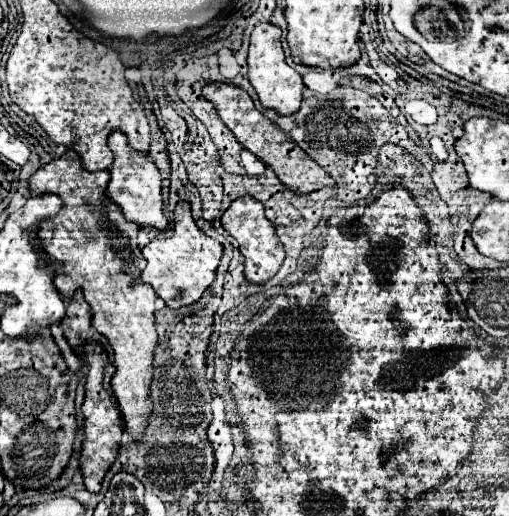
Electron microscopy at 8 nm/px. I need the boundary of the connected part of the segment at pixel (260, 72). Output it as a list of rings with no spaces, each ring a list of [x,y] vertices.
[[[258,22],[254,26],[250,36],[250,50],[248,50],[248,78],[250,78],[250,84],[256,88],[264,108],[274,108],[280,114],[292,114],[300,108],[304,82],[302,82],[302,76],[286,64],[280,36],[282,36],[282,30],[270,22]]]

